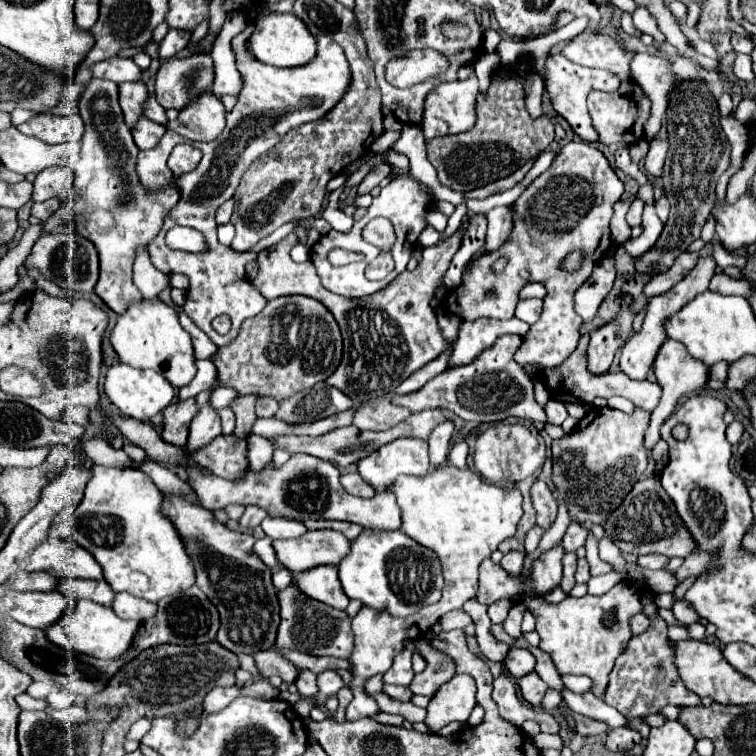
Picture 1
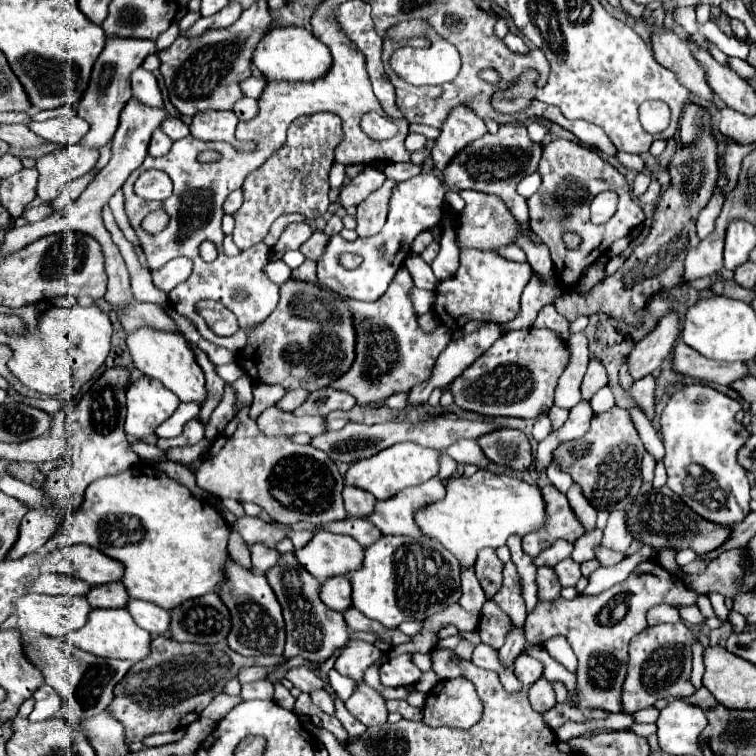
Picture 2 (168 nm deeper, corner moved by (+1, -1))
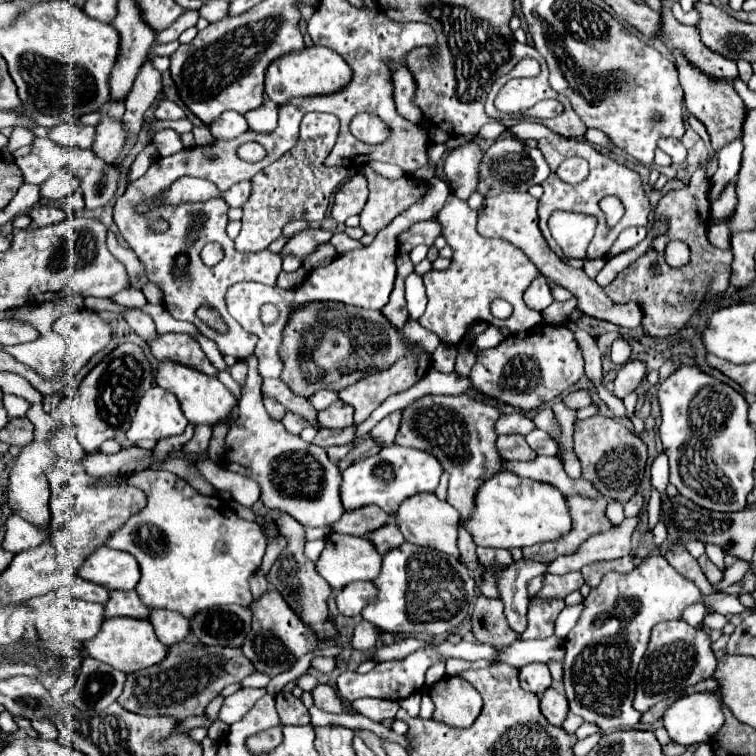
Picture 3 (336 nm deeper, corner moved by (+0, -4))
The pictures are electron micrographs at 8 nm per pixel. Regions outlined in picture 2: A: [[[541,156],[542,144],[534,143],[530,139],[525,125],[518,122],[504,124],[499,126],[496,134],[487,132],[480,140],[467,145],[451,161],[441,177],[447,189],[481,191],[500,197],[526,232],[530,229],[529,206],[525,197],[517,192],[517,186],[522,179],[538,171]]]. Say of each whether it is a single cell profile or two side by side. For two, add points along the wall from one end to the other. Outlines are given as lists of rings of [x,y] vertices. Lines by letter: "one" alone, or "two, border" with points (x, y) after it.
A: one

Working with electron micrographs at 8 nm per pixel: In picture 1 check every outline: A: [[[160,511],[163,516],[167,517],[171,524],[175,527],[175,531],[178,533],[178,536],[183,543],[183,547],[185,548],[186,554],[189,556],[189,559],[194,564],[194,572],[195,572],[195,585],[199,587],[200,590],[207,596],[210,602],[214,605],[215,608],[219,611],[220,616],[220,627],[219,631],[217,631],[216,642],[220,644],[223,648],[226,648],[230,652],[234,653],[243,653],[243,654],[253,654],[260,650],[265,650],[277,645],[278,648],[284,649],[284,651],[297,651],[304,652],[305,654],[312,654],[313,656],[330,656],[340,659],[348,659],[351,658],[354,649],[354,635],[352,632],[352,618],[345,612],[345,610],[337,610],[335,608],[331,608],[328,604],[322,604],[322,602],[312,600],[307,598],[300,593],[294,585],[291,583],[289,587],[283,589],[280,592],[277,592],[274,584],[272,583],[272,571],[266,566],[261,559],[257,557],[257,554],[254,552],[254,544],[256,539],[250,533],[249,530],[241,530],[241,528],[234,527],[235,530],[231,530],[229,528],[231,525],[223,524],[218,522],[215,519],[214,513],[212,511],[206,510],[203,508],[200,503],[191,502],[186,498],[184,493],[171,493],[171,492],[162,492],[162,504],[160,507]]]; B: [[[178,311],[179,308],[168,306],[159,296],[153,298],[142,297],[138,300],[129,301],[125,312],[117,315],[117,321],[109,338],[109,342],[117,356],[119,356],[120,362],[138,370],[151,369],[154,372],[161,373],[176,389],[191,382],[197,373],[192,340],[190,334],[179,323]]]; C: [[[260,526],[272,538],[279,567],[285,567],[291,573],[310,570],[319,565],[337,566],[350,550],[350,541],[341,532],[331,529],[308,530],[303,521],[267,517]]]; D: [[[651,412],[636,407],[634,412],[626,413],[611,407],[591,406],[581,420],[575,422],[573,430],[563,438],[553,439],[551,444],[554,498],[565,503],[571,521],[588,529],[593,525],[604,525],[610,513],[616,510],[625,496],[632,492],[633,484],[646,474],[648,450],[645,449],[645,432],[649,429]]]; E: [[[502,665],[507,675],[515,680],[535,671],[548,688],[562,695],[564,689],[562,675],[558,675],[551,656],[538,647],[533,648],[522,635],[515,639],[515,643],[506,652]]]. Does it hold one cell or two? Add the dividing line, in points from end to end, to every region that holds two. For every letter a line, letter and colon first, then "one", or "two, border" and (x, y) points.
A: two, border (278, 592), (279, 622), (275, 635), (275, 644)
B: one
C: two, border (308, 531), (304, 531), (296, 537), (272, 539)
D: one
E: two, border (512, 646), (525, 647), (533, 655), (535, 659), (534, 670)

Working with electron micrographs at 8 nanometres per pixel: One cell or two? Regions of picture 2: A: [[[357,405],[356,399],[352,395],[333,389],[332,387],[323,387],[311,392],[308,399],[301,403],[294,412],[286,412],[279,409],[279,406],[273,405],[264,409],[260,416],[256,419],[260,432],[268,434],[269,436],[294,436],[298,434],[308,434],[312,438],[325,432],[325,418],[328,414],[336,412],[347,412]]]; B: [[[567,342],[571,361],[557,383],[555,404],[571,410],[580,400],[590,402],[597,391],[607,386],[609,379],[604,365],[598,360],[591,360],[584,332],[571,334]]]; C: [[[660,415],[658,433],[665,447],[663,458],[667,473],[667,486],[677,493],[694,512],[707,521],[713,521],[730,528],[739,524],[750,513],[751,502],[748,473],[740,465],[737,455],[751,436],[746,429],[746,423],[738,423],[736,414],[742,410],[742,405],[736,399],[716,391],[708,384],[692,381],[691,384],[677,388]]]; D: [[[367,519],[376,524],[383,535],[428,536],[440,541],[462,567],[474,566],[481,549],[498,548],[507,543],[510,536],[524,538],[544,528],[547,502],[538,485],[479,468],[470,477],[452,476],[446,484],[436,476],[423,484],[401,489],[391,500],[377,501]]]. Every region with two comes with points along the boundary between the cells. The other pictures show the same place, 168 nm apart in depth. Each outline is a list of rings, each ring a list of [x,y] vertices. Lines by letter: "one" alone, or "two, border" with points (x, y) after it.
A: two, border (293, 412), (294, 415), (316, 415), (324, 418)
B: two, border (590, 359), (580, 383), (582, 399)
C: one
D: two, border (445, 484), (445, 494), (442, 499), (420, 508), (414, 514), (415, 522), (425, 535)

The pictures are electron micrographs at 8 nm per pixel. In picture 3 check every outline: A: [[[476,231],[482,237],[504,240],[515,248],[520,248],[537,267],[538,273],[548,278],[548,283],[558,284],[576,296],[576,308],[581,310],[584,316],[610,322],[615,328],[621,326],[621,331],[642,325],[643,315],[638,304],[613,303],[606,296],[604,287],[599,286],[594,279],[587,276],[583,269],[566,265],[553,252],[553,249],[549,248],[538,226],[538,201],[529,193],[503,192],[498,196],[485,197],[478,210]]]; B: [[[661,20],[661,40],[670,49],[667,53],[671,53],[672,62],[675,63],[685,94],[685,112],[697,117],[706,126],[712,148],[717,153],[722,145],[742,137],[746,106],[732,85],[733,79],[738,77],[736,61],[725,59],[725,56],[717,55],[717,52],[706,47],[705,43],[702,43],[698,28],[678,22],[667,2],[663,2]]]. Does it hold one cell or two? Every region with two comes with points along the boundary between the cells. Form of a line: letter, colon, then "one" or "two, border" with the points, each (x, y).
A: one
B: two, border (670, 49), (678, 50), (691, 63), (711, 77), (731, 83)

